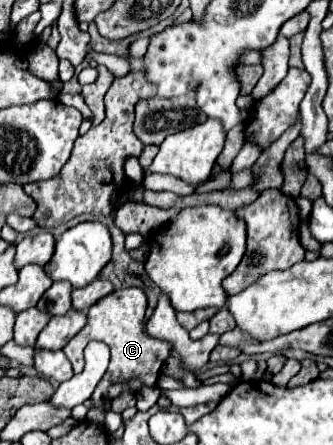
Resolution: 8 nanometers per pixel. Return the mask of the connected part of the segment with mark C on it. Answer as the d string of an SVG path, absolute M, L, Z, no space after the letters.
M140 287L118 289L112 295L106 295L96 305L90 307L86 327L78 335L74 335L66 343L66 347L62 349L66 353L66 357L70 359L74 373L80 373L82 367L84 367L82 351L90 341L96 339L96 341L102 341L110 347L110 355L112 355L110 365L108 365L108 371L106 371L102 383L98 385L96 393L92 395L92 401L96 403L96 407L92 407L88 411L86 419L100 421L100 425L104 425L104 411L98 405L106 403L106 401L112 401L122 391L138 391L142 385L154 385L162 365L170 357L172 345L164 339L154 339L146 333L146 325L144 325L146 307L148 307L148 299L146 299L146 293Z

